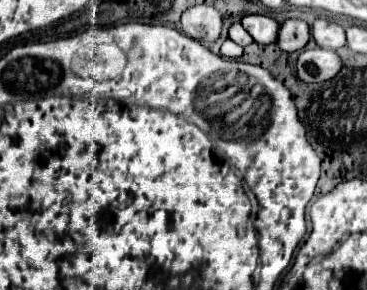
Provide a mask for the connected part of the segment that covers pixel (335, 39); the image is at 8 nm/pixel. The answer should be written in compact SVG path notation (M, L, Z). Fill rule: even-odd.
M315 19L311 27L311 35L315 43L323 49L339 49L345 45L345 35L343 35L343 25L327 19Z

